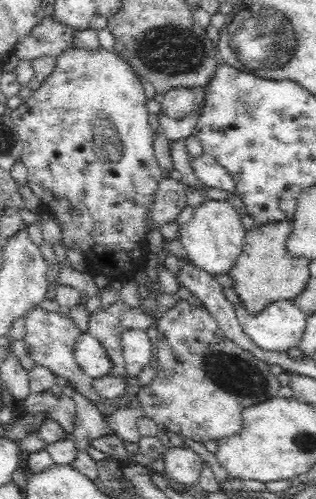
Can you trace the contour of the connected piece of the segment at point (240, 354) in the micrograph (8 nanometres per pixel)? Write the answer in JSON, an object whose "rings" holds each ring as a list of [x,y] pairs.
{"rings":[[[179,300],[159,318],[156,335],[158,362],[155,364],[155,376],[148,384],[140,386],[133,396],[125,392],[123,396],[100,398],[99,402],[95,402],[93,407],[100,411],[104,419],[113,416],[123,405],[130,407],[133,401],[137,401],[144,417],[153,420],[160,431],[170,431],[185,441],[204,443],[237,434],[242,428],[242,413],[249,406],[255,406],[279,394],[279,381],[269,371],[269,365],[227,338],[206,309],[191,305],[187,300]]]}

